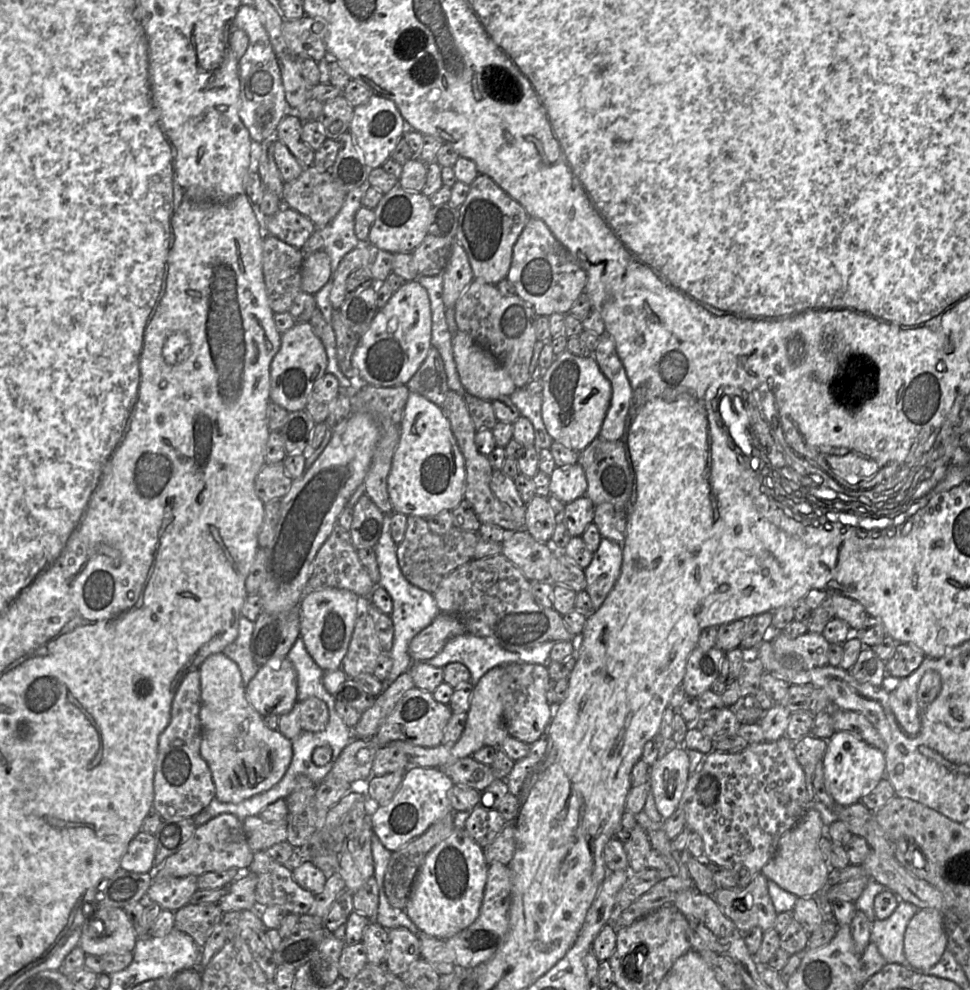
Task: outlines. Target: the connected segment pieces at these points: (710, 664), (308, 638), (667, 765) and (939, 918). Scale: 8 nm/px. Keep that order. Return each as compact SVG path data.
M698 646L691 652L682 681L687 696L698 697L711 689L720 676L725 653L718 647L703 651Z
M324 588L307 590L303 595L299 605L300 637L309 655L323 671L341 668L360 612L362 598L350 590Z
M677 746L662 756L649 768L649 781L655 805L664 820L679 806L686 788L689 772L687 749Z
M921 909L908 923L904 936L904 953L911 967L923 971L933 967L948 948L943 913Z

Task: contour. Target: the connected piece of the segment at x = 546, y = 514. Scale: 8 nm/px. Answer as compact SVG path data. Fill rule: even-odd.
M536 495L526 506L526 530L540 543L550 543L556 522L547 498Z

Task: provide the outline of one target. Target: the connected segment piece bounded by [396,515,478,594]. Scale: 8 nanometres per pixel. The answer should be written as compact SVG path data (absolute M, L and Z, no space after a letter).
M409 515L404 538L397 544L398 564L411 584L433 594L450 572L473 559L477 542L478 532L452 527L447 533L438 535L429 529L427 519Z

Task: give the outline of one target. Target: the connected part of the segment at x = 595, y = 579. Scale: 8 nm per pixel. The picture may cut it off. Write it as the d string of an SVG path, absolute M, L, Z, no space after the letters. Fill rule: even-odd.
M602 538L591 563L584 569L587 581L585 590L595 610L601 607L620 576L622 558L622 545Z

